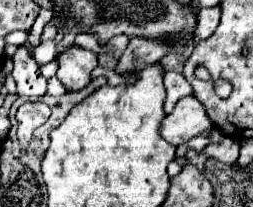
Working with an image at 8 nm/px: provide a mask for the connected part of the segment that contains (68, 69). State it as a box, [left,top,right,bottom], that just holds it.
[56,47,96,91]

